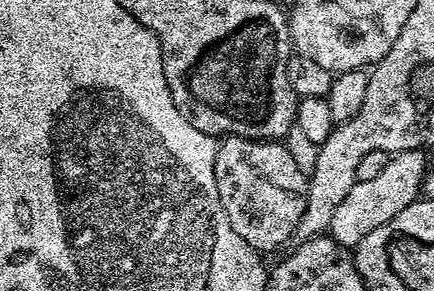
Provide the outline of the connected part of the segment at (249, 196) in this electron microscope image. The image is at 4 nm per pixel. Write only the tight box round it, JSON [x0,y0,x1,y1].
[215,136,308,254]

